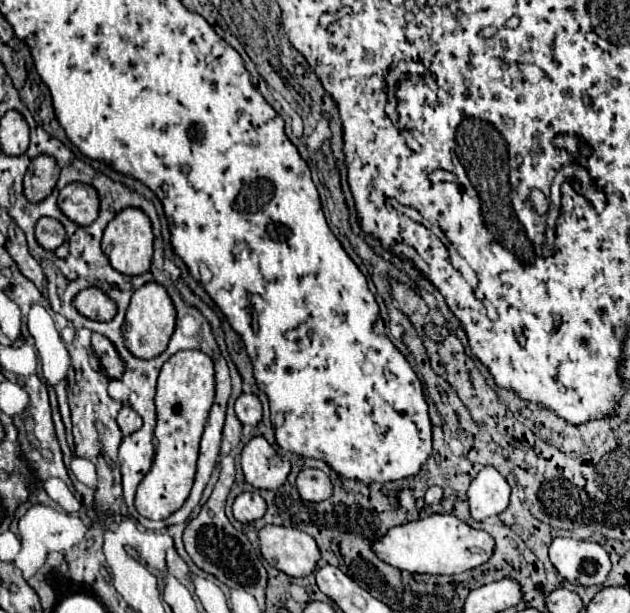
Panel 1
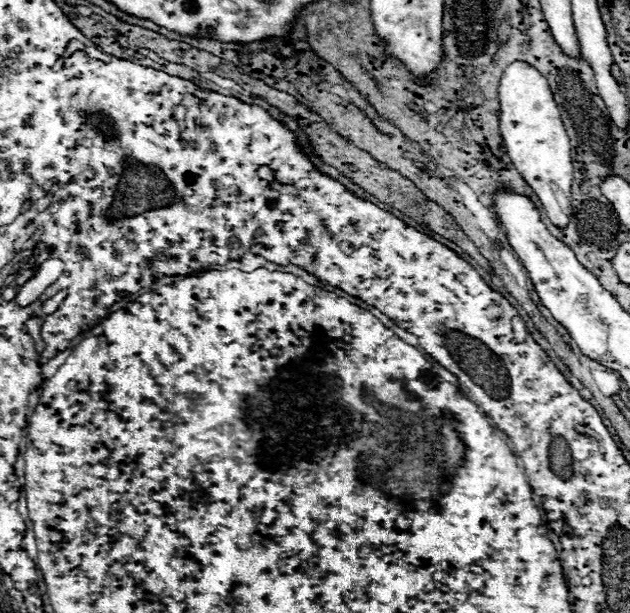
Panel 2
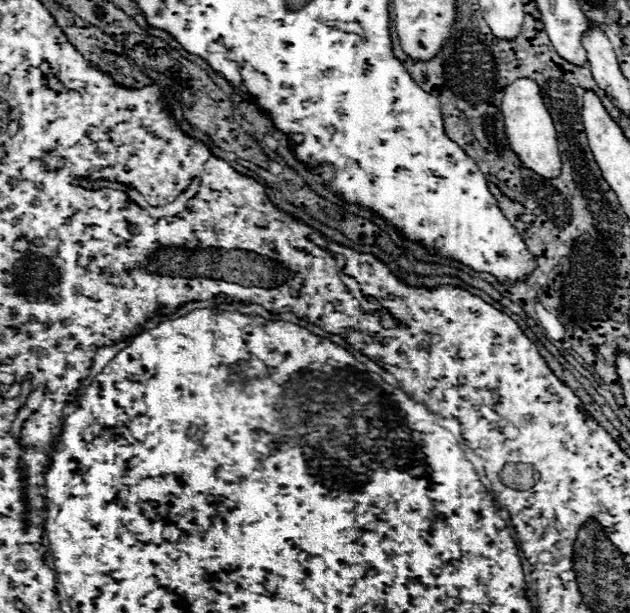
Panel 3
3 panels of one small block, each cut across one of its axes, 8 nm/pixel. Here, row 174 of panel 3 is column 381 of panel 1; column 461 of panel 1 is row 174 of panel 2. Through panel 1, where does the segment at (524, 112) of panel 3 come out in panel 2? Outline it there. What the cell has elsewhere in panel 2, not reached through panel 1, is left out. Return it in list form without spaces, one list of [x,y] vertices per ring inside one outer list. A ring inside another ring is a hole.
[[[526,62],[510,64],[500,80],[498,88],[500,98],[500,134],[506,146],[506,152],[520,172],[524,182],[538,196],[546,216],[554,226],[564,230],[570,222],[570,198],[572,198],[572,158],[570,158],[570,140],[562,124],[558,106],[554,102],[548,80]]]

